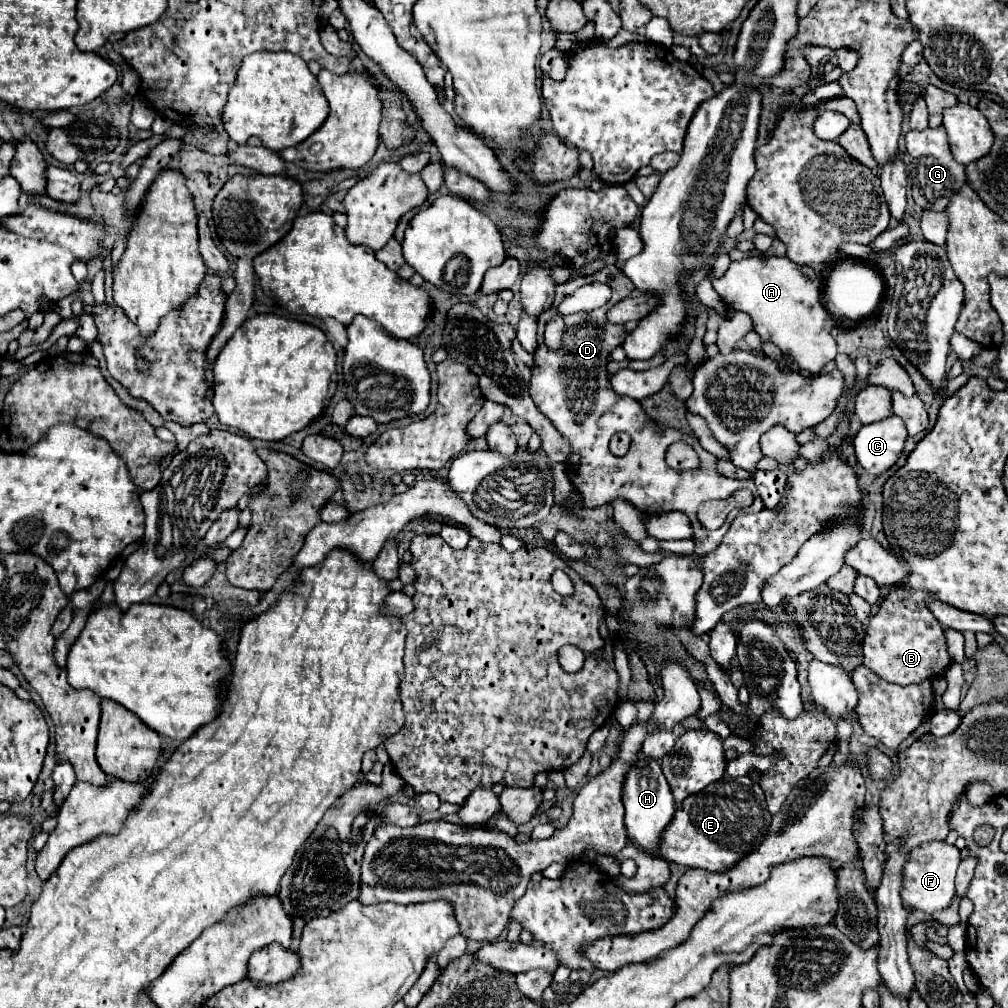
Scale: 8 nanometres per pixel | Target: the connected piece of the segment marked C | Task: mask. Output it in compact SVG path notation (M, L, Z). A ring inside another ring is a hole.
M896 415L882 419L878 423L864 425L854 437L854 451L858 463L864 471L872 475L886 473L904 451L904 441L908 433Z

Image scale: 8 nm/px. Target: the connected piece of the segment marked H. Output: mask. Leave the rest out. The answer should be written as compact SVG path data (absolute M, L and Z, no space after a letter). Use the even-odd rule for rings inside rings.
M636 759L636 763L628 769L628 777L624 777L624 825L628 831L630 841L644 853L654 853L656 843L664 831L664 827L672 821L672 815L676 811L676 803L670 791L670 785L666 777L662 775L660 763L654 759Z

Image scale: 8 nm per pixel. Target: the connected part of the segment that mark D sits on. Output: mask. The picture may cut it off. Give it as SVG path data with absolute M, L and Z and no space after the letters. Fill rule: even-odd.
M608 265L600 273L588 279L572 279L566 285L568 287L580 287L582 283L592 283L592 281L602 281L612 287L612 299L594 309L594 311L582 311L574 315L564 315L566 331L562 335L562 343L558 351L550 351L544 343L544 327L548 321L558 317L556 305L562 301L562 293L566 291L564 285L558 285L556 289L556 299L544 315L538 315L538 347L534 351L534 369L532 369L532 379L530 379L530 395L542 415L546 415L552 425L568 439L572 445L574 453L570 457L570 463L566 467L566 473L574 485L576 491L580 491L584 505L586 507L598 507L604 503L610 503L618 497L630 501L640 513L644 515L662 515L670 511L680 511L690 519L690 525L694 529L692 539L696 543L694 553L698 557L704 557L712 549L716 549L728 531L730 523L734 517L728 517L724 527L718 531L706 531L698 519L696 519L696 509L704 501L710 499L728 499L736 489L740 487L750 487L754 489L754 481L734 481L726 479L716 471L716 457L704 451L694 435L686 435L678 429L660 429L652 431L654 423L652 419L644 413L642 405L630 397L618 397L612 391L606 365L610 359L610 351L618 345L622 345L626 337L626 327L608 323L606 313L612 305L616 305L620 299L626 299L636 287L634 283L616 267ZM578 391L588 391L586 405L578 403ZM626 431L632 437L630 449L624 457L614 457L608 449L608 441L614 433ZM674 441L686 441L690 447L700 457L702 467L692 469L692 471L674 471L672 467L666 465L664 461L664 451L670 443Z

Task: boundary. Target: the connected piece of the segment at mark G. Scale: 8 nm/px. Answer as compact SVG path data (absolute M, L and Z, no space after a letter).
M944 127L926 129L926 131L908 131L906 153L910 157L908 173L912 179L912 197L916 205L920 205L922 209L944 211L952 195L956 195L956 191L960 191L960 187L966 183L966 167L952 159L952 151Z

